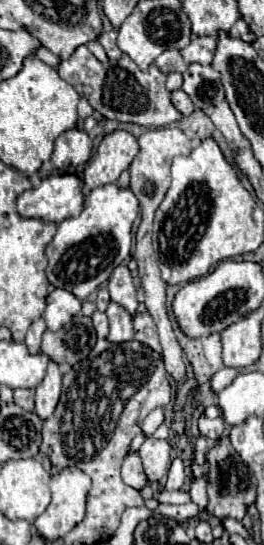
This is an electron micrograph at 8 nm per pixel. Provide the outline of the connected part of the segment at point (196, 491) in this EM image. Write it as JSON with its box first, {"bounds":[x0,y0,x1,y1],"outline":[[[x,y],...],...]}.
{"bounds":[189,478,207,510],"outline":[[[199,478],[199,480],[191,480],[189,484],[189,494],[193,498],[193,502],[203,510],[207,506],[207,488],[205,488],[205,482]]]}

